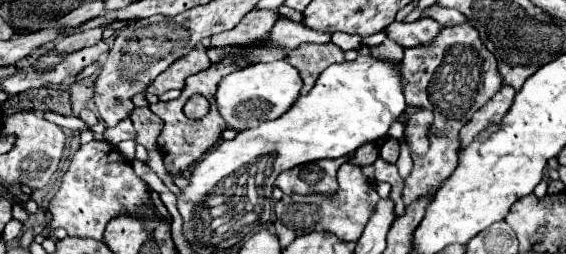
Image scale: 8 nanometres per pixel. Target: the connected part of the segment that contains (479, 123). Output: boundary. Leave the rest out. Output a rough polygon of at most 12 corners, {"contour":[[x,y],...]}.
{"contour":[[503,85],[493,99],[461,129],[461,147],[487,125],[501,121],[513,103],[515,89]]}

